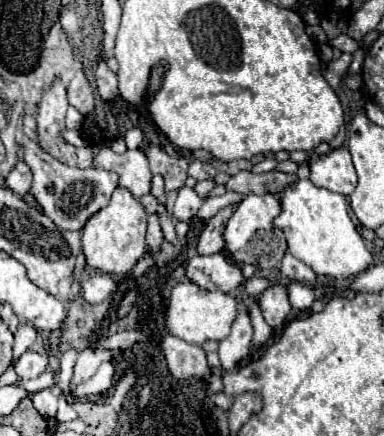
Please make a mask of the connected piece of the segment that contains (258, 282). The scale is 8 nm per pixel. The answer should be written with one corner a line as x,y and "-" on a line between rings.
250,279
250,281
246,281
246,293
258,297
268,285
270,285
268,279

